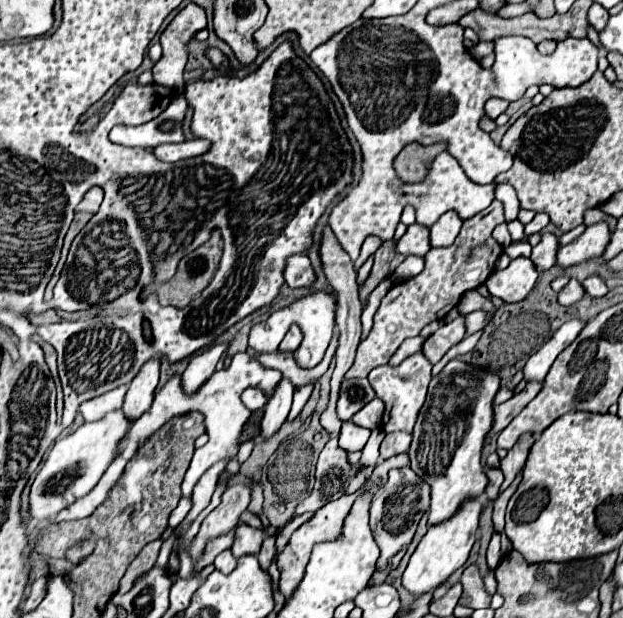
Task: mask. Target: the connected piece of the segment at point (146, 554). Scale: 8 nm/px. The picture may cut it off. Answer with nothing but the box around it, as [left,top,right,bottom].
[119,539,162,593]

